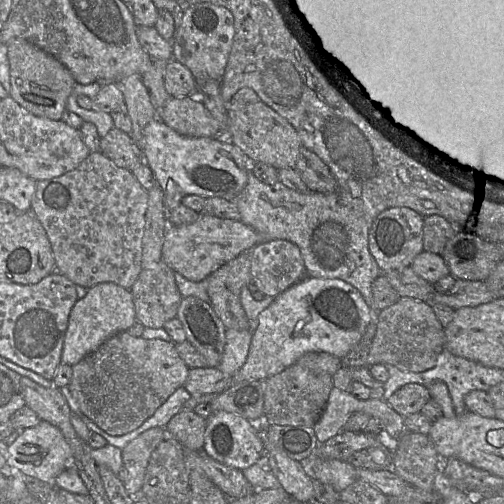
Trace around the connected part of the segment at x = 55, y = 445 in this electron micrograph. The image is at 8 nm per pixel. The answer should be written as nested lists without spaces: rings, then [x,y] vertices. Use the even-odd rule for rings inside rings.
[[[41,420],[34,427],[22,430],[7,448],[8,470],[34,477],[47,483],[54,483],[57,475],[68,467],[72,458],[72,450],[62,432],[44,420]]]

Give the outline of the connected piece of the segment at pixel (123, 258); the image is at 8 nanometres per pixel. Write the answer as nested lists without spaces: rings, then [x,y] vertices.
[[[99,152],[90,153],[74,170],[36,182],[31,210],[43,226],[55,259],[55,269],[75,285],[87,289],[112,282],[130,289],[142,270],[142,237],[148,192],[128,169],[118,167]]]

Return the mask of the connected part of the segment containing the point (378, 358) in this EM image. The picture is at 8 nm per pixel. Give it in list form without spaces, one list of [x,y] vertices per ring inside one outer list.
[[[400,297],[395,304],[379,312],[376,334],[365,366],[391,364],[403,371],[424,372],[435,366],[444,348],[445,328],[436,317],[431,303]]]

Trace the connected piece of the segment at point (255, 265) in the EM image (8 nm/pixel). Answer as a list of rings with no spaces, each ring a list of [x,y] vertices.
[[[262,241],[249,252],[251,283],[264,296],[277,297],[306,274],[300,251],[290,241]]]

